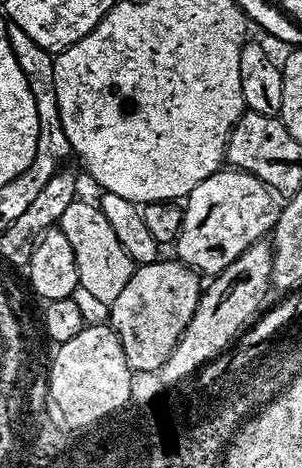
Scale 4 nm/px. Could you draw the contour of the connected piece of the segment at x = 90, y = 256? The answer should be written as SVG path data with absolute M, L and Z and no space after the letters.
M72 203L62 217L60 229L68 236L68 244L72 244L72 252L76 252L76 268L78 269L78 284L87 290L98 302L109 304L120 296L124 284L128 284L136 266L121 246L116 236L110 233L108 220L102 215L99 207L92 204Z

